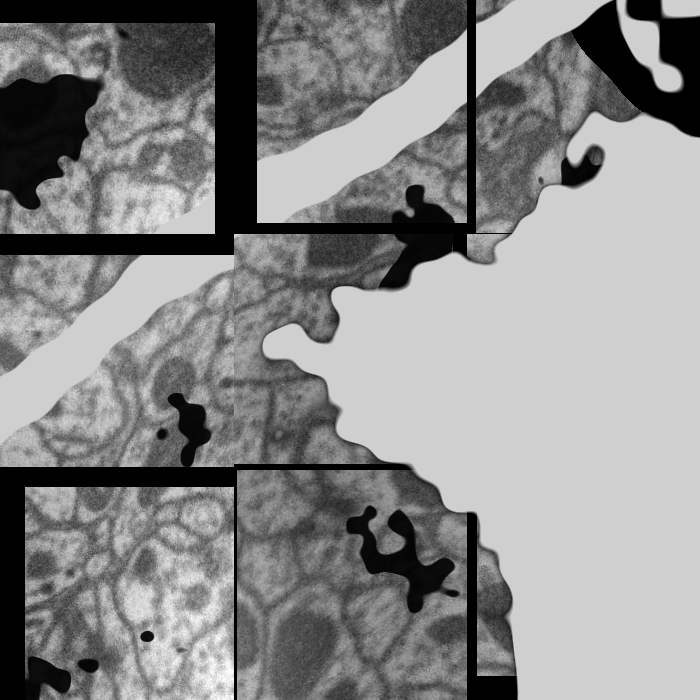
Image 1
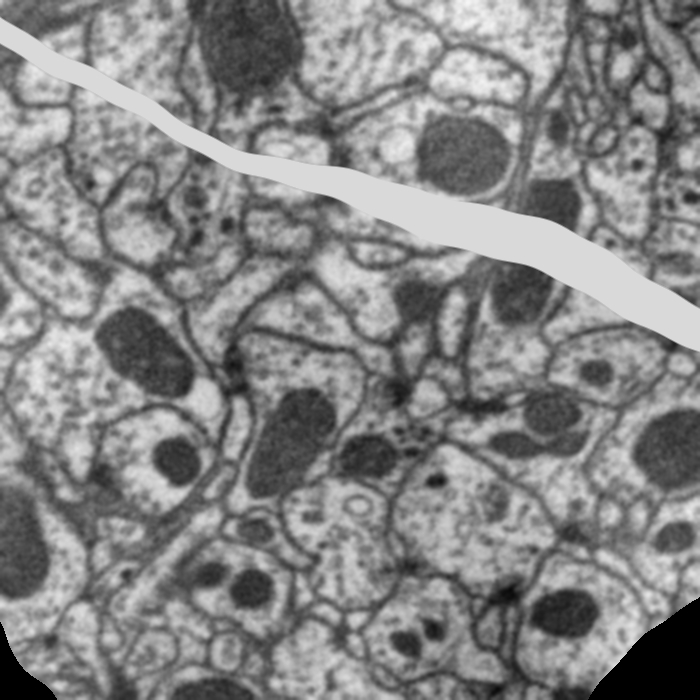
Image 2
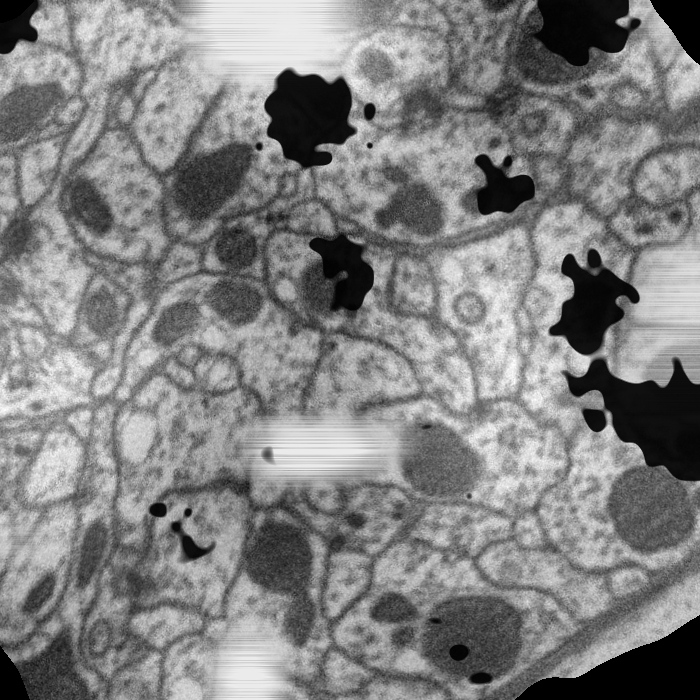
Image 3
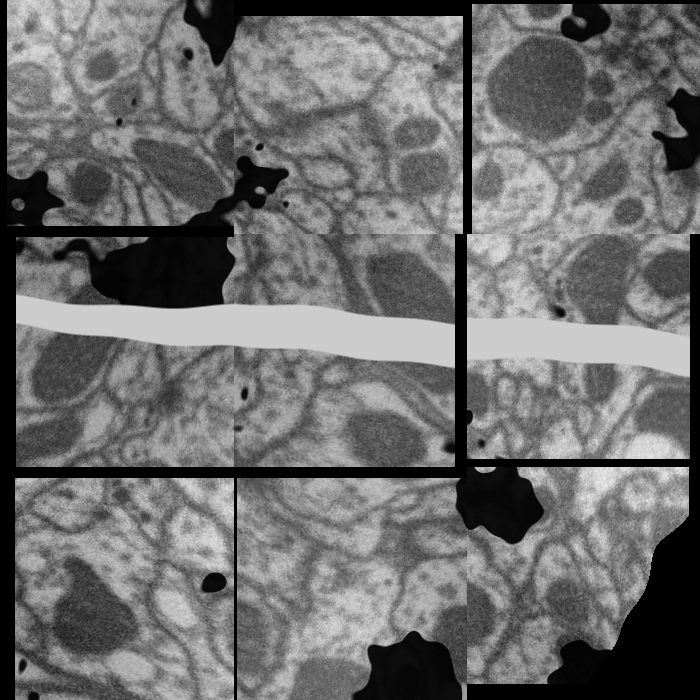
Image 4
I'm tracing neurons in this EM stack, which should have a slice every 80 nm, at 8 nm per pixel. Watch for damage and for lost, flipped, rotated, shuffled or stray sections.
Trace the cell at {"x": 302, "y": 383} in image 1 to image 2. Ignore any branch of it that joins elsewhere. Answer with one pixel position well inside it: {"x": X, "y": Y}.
{"x": 366, "y": 253}

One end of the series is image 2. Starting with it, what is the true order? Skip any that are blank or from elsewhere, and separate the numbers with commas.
2, 4, 1, 3

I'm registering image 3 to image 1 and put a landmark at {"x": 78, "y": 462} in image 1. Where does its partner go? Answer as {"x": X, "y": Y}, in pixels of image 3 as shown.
{"x": 114, "y": 285}

